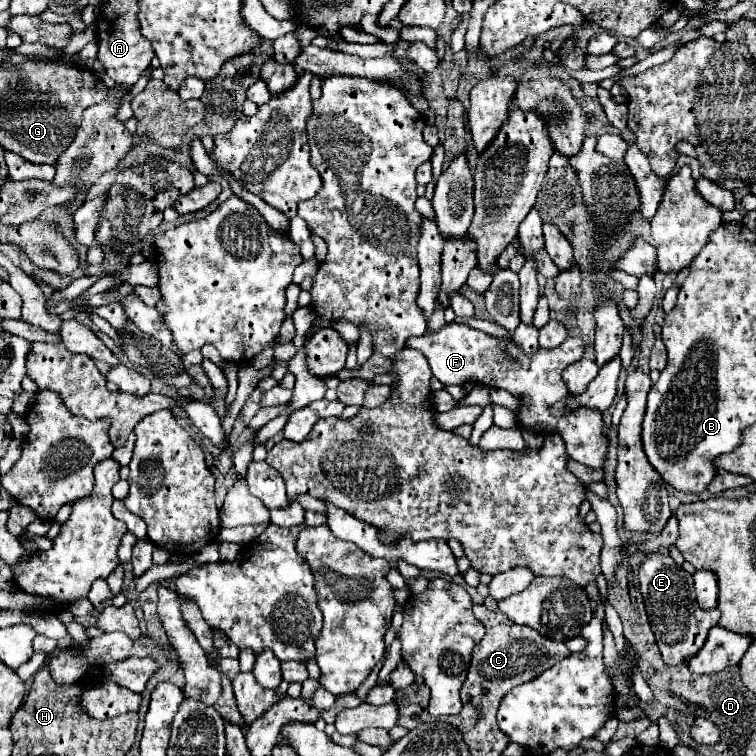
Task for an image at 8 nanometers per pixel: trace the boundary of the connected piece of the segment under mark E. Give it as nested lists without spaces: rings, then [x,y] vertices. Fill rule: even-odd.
[[[651,553],[649,557],[645,557],[639,567],[639,583],[649,623],[655,633],[665,665],[667,667],[685,665],[687,659],[693,657],[703,647],[709,629],[719,623],[719,609],[705,611],[699,607],[695,599],[693,577],[687,571],[683,571],[683,567],[679,567],[669,555]]]

